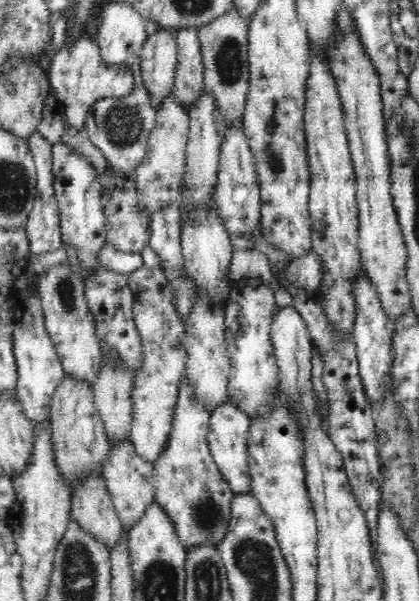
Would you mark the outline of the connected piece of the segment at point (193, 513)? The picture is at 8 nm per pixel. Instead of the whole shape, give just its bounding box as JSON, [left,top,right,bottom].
[153,377,234,550]

